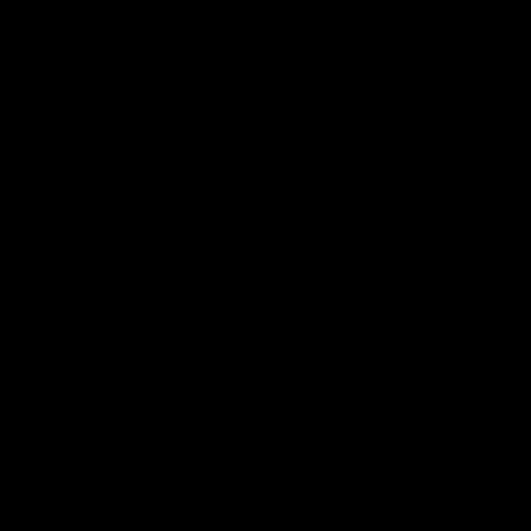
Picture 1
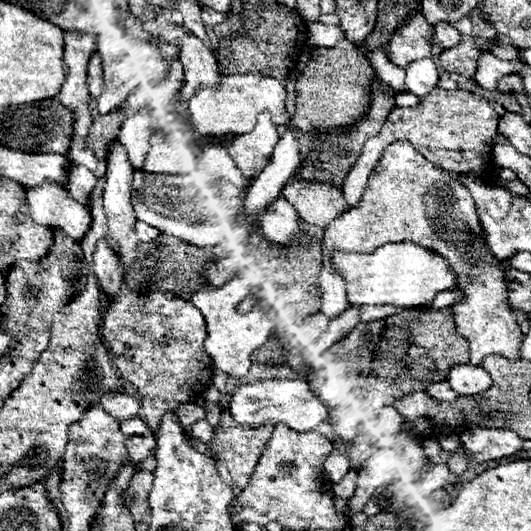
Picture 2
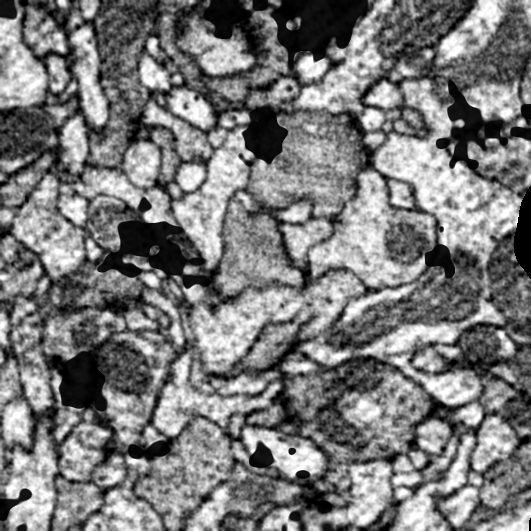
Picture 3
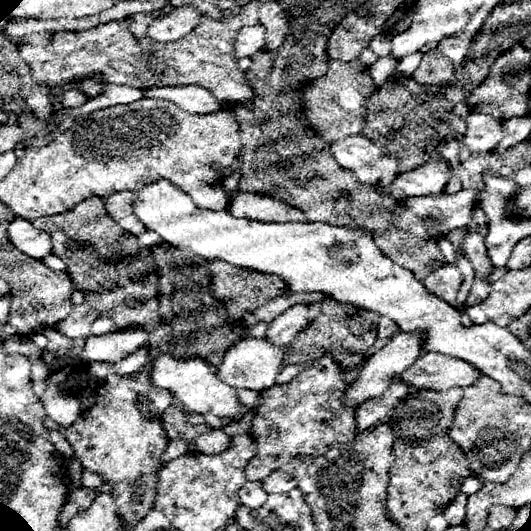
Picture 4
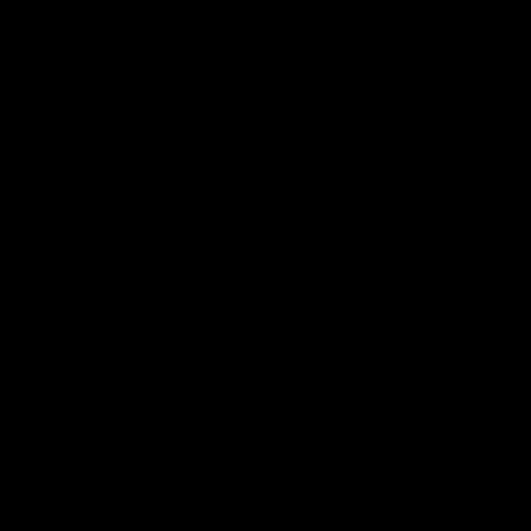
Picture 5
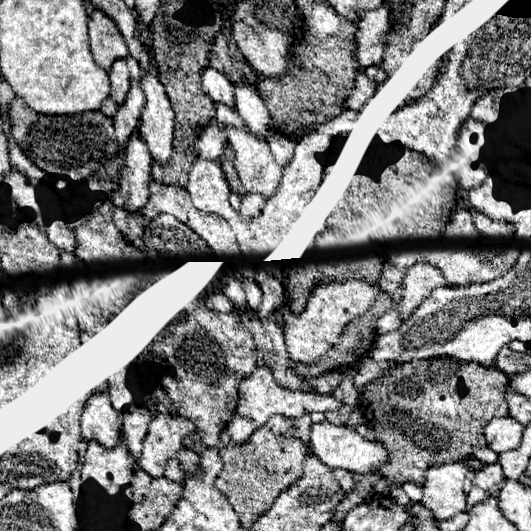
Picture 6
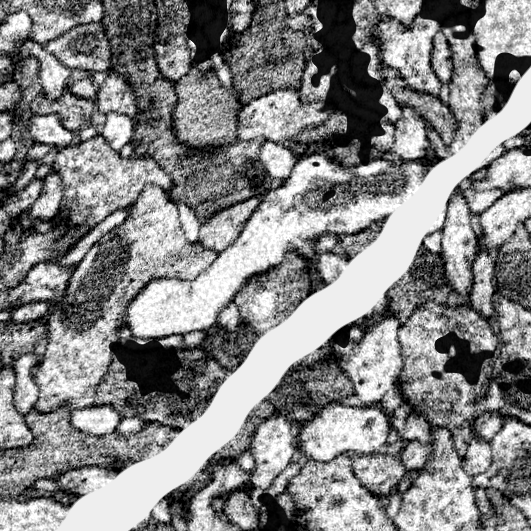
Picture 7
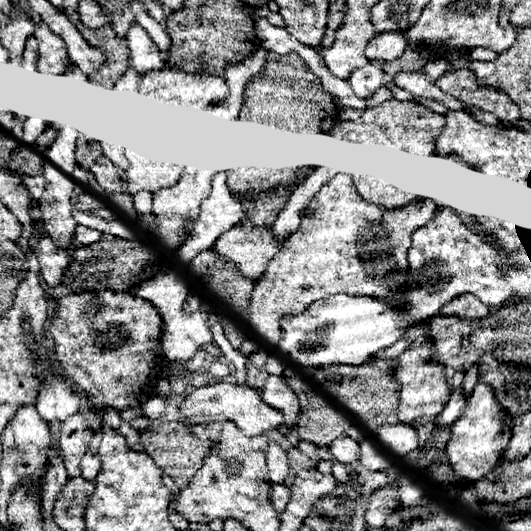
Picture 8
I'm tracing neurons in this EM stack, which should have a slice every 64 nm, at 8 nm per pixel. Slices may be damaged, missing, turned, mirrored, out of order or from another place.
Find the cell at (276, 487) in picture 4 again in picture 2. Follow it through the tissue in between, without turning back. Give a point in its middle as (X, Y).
(122, 406)

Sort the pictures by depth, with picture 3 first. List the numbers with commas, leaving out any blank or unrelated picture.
3, 6, 8, 2, 7, 4

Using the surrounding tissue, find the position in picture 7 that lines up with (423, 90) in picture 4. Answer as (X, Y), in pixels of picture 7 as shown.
(254, 33)

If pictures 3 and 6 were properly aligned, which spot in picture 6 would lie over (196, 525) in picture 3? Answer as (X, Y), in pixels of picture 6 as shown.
(272, 528)

